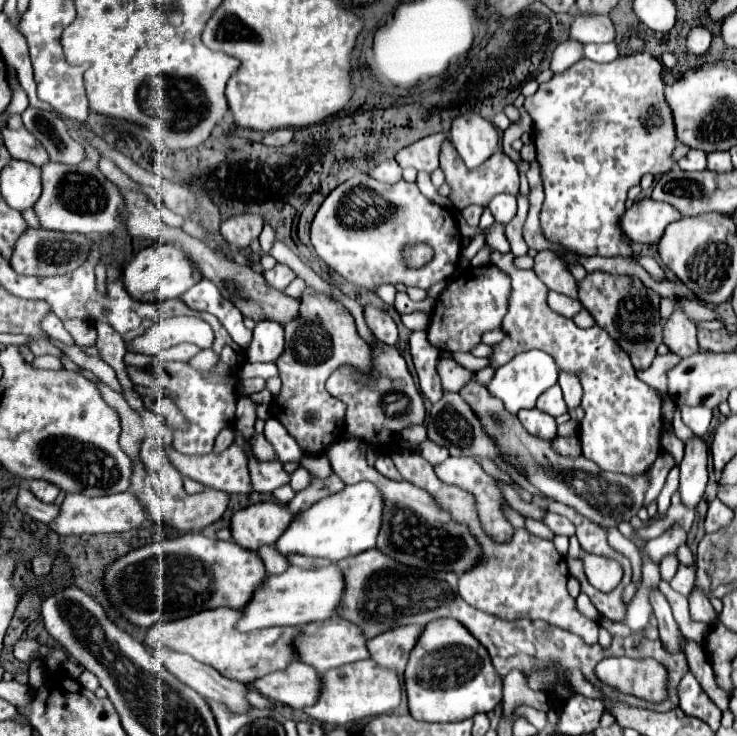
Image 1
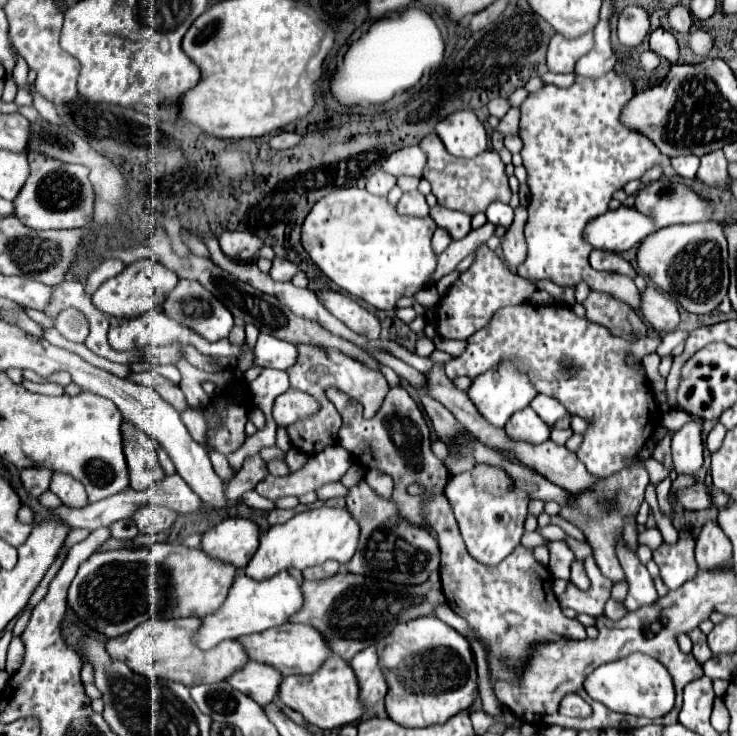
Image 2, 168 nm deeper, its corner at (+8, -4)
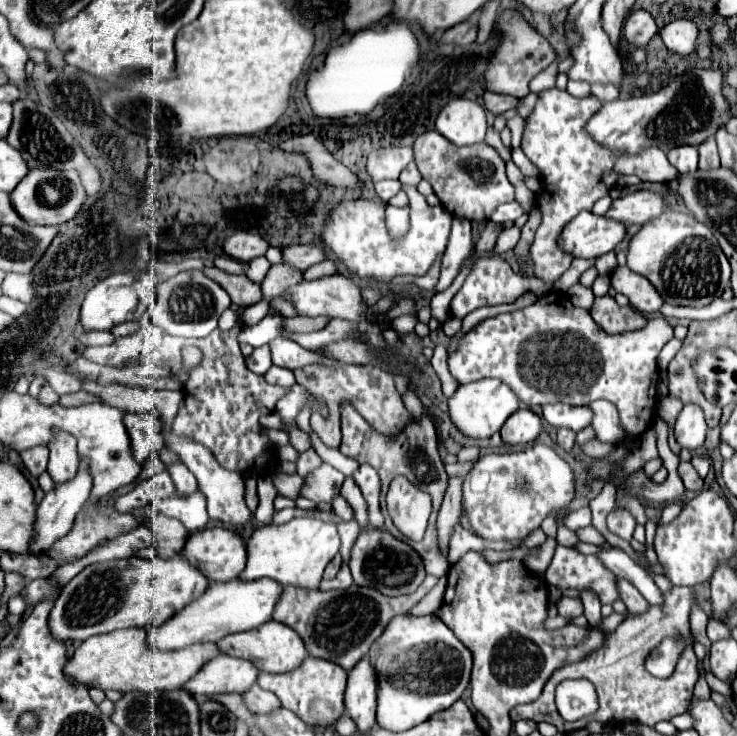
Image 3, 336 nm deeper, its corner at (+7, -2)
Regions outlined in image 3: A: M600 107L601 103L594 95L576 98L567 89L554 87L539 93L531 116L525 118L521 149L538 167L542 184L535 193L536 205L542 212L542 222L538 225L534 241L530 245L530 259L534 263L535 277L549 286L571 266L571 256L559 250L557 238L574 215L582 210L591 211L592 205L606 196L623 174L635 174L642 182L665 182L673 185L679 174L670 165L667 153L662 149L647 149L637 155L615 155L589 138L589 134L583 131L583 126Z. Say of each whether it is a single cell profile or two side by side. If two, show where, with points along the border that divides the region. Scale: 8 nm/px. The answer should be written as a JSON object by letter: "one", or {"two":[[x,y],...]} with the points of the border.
{"A":"one"}

